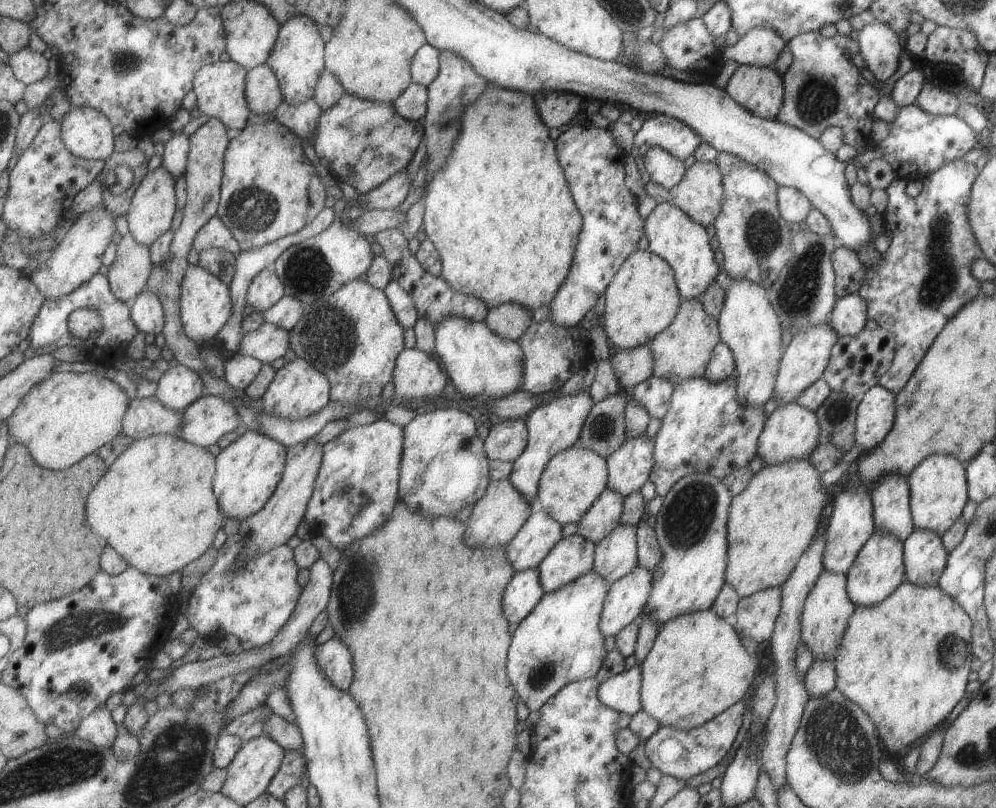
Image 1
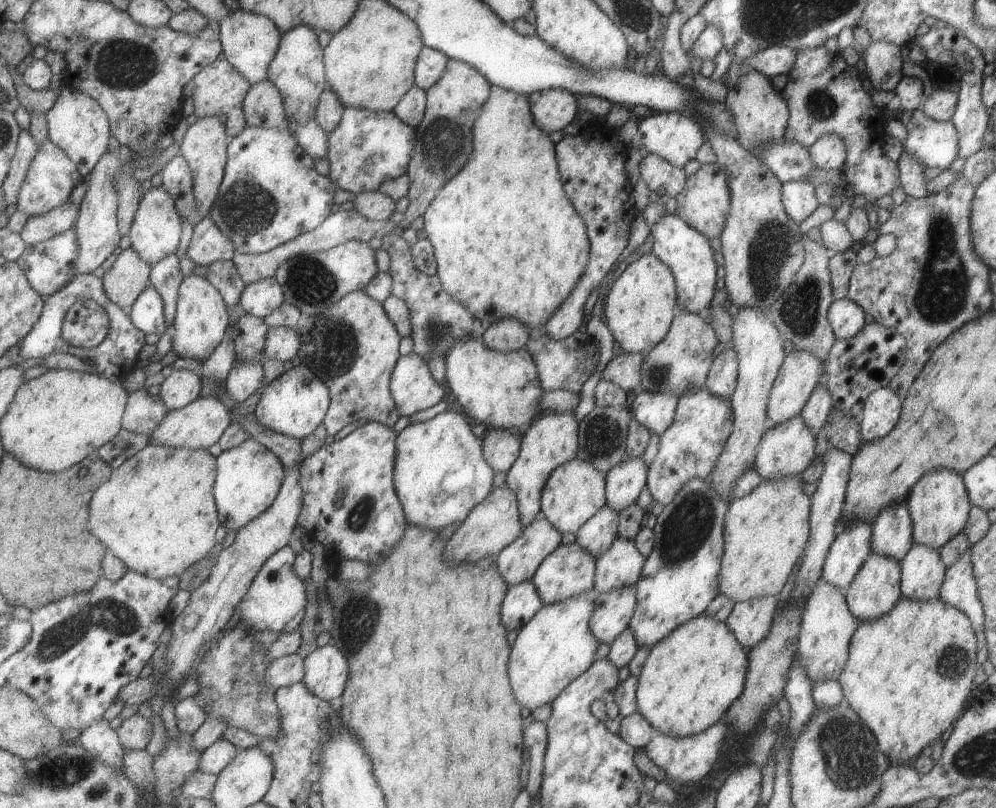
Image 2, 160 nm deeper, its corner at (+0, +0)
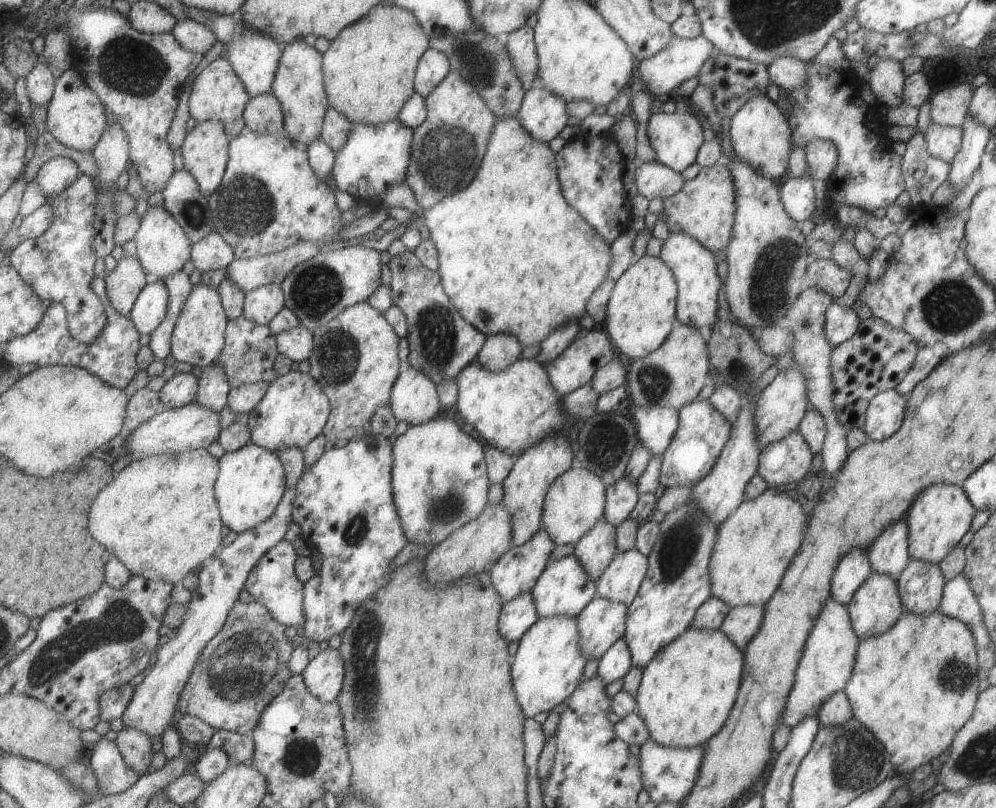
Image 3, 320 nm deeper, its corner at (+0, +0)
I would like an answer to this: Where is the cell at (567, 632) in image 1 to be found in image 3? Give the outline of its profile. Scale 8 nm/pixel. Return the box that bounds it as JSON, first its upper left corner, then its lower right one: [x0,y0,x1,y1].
[510,615,586,716]

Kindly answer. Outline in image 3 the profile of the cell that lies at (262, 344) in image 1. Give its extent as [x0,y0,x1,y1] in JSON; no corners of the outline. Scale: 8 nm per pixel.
[275,324,313,363]

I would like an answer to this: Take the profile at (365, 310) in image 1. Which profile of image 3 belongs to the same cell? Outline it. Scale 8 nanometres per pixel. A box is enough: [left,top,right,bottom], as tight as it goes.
[308,301,402,442]

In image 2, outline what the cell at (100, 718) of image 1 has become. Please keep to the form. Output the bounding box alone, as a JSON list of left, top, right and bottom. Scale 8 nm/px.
[78,720,125,770]

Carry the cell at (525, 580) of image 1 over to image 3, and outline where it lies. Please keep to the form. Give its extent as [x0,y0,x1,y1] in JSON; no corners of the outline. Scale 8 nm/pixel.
[498,592,538,643]

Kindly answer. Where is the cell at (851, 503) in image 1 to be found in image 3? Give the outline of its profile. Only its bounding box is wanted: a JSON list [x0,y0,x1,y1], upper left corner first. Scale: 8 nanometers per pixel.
[830,549,872,607]

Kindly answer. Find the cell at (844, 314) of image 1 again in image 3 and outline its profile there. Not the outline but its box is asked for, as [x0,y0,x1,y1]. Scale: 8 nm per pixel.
[822,303,859,347]

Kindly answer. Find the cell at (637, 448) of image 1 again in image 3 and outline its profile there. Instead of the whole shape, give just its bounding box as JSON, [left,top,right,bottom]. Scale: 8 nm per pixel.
[604,476,639,527]

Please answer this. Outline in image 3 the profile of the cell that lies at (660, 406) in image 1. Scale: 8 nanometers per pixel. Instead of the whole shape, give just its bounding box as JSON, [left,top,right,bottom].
[628,403,678,456]

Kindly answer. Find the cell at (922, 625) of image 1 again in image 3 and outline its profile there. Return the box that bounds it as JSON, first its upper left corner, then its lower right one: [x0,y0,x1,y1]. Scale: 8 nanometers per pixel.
[843,610,980,774]

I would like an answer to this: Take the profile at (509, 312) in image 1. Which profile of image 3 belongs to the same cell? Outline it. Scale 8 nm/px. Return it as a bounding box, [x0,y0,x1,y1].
[474,333,522,371]

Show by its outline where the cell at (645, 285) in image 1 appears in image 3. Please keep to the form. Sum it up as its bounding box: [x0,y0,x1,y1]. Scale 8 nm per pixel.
[601,255,676,362]

